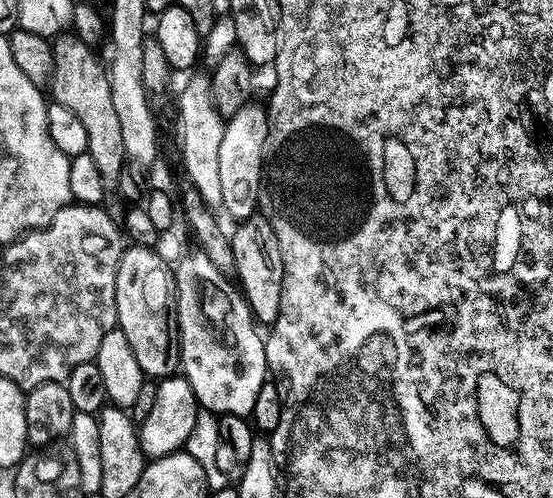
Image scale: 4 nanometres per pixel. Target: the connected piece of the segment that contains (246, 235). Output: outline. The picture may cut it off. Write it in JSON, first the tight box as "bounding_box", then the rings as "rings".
{"bounding_box":[231,213,283,325],"rings":[[[254,213],[249,219],[240,220],[237,227],[231,231],[231,242],[233,244],[233,256],[235,265],[233,271],[237,275],[236,282],[239,290],[248,301],[250,309],[253,311],[253,318],[258,324],[271,325],[277,319],[279,313],[279,297],[283,293],[283,253],[279,253],[279,241],[275,241],[275,233],[271,229],[268,219],[260,213]]]}

